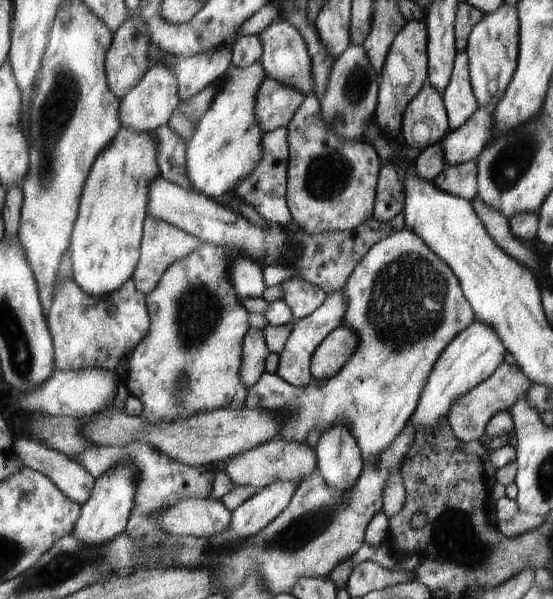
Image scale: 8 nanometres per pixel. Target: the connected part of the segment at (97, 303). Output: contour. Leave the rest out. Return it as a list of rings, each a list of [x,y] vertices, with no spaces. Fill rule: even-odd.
[[[135,277],[129,279],[119,291],[103,296],[85,292],[85,289],[75,279],[71,279],[64,281],[62,289],[57,291],[48,321],[55,337],[57,370],[79,372],[84,368],[103,367],[115,371],[120,367],[126,354],[137,348],[147,338],[152,325],[152,314],[148,295],[138,289]]]

